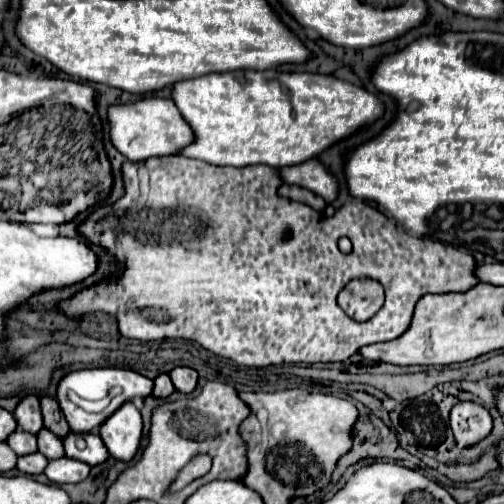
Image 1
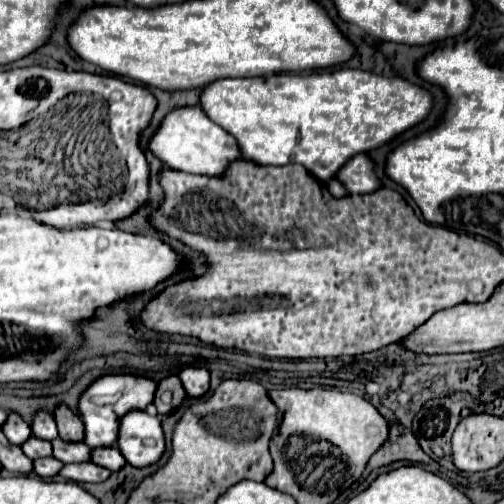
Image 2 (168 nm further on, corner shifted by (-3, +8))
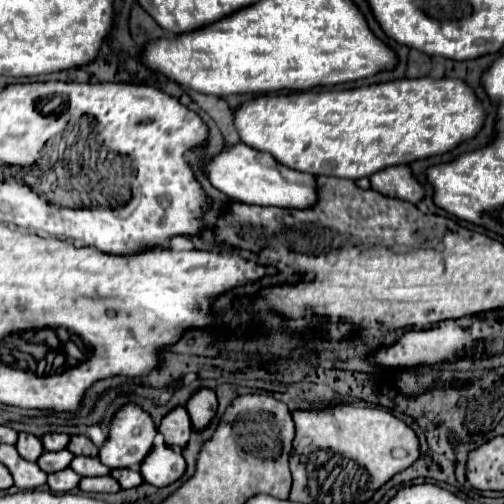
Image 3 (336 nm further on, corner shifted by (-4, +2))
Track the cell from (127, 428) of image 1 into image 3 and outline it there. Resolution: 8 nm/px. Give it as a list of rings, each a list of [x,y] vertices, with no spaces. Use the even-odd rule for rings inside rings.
[[[154,446],[154,450],[146,456],[140,466],[140,474],[144,480],[156,488],[164,488],[180,480],[186,472],[186,462],[180,448],[170,446]]]

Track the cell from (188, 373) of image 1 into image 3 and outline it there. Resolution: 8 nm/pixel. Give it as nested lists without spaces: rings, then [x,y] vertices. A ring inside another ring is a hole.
[[[200,390],[196,392],[188,406],[186,406],[188,414],[190,414],[190,420],[192,420],[192,426],[194,430],[202,432],[204,428],[208,428],[208,424],[212,422],[216,410],[218,410],[218,400],[216,400],[216,394],[212,390]]]

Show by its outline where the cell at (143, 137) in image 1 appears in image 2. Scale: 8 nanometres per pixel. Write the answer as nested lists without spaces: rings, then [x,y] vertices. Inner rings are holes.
[[[181,106],[165,114],[159,128],[147,140],[147,150],[169,168],[209,176],[221,176],[229,160],[241,158],[235,140],[221,130],[221,126],[211,122],[199,106]]]

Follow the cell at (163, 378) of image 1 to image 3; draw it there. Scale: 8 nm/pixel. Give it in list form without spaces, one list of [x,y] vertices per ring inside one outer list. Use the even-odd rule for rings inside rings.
[[[174,408],[168,416],[164,416],[158,430],[164,434],[168,446],[186,448],[186,444],[190,440],[190,432],[192,432],[188,412],[184,408]]]

